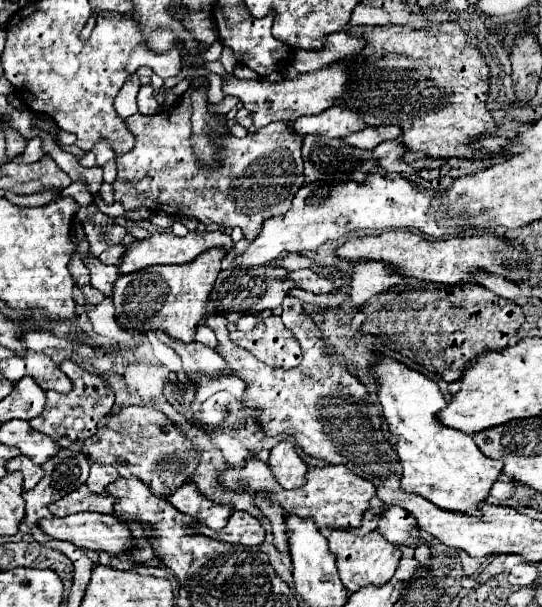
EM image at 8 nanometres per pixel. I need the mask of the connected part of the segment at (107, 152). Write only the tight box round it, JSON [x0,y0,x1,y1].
[94,141,114,167]

